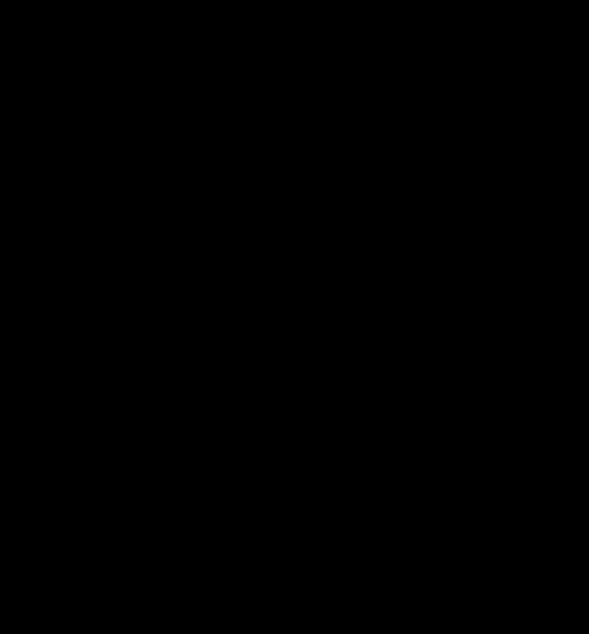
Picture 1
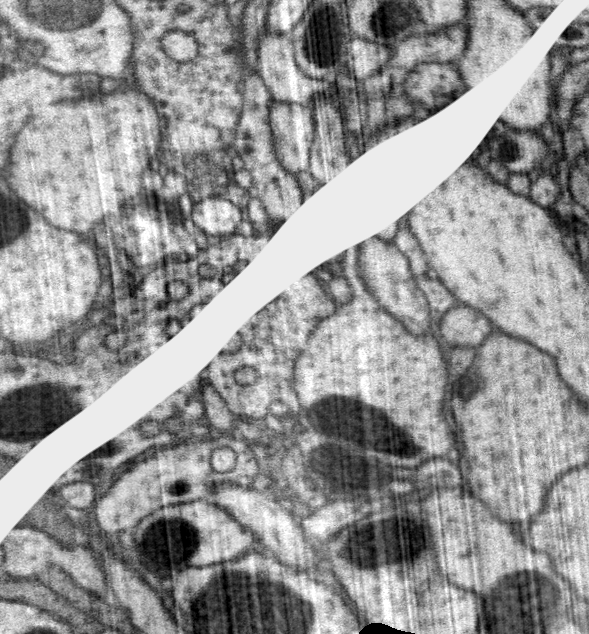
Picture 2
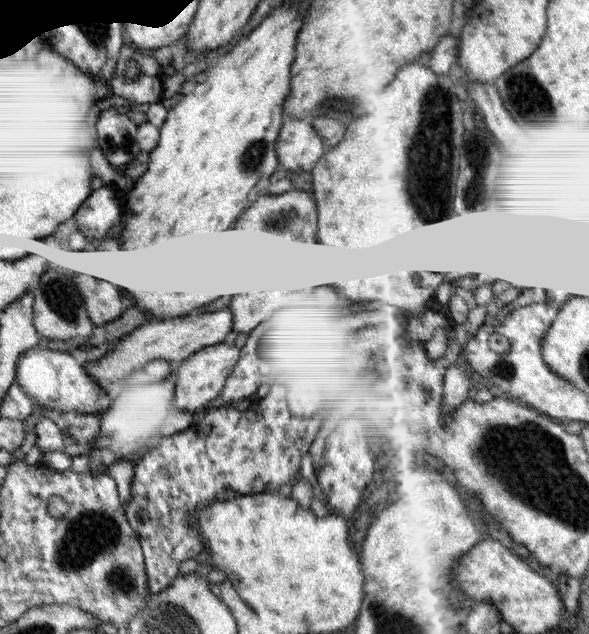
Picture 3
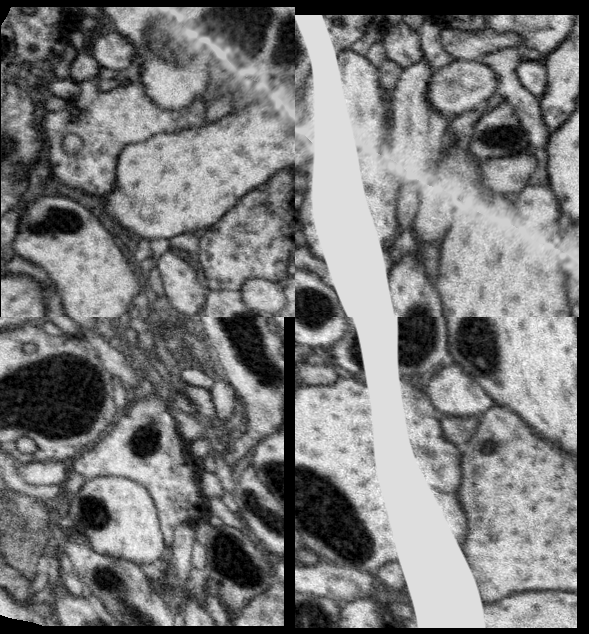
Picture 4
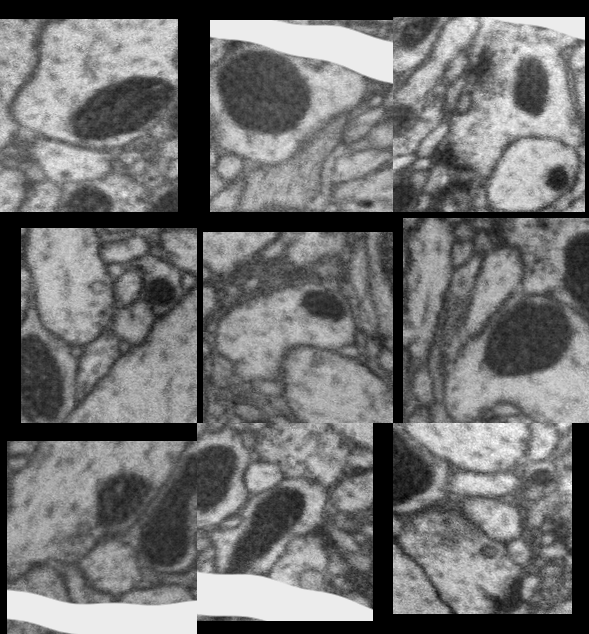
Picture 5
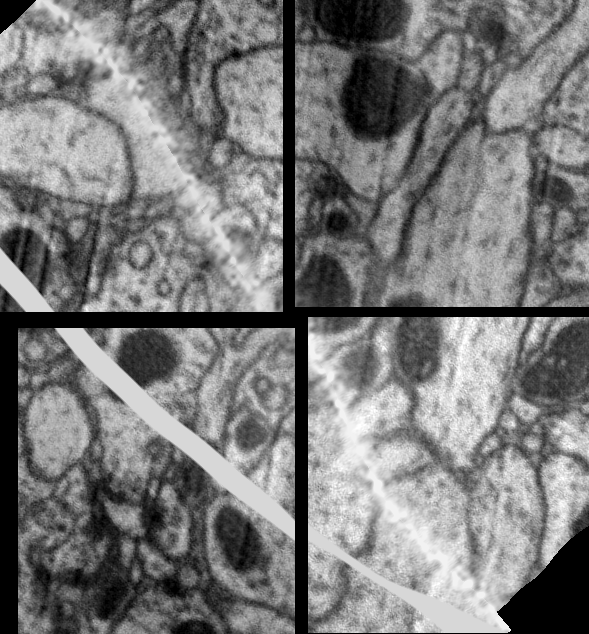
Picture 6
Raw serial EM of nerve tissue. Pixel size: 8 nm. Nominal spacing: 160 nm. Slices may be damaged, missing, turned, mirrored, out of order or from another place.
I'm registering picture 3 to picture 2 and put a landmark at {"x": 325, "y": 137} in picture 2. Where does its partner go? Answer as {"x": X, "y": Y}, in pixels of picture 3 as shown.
{"x": 203, "y": 328}

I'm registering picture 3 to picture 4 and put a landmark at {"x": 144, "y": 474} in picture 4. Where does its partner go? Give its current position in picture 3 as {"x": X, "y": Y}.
{"x": 520, "y": 355}

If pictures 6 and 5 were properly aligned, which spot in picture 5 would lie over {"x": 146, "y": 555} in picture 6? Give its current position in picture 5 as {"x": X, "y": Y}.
{"x": 171, "y": 182}

